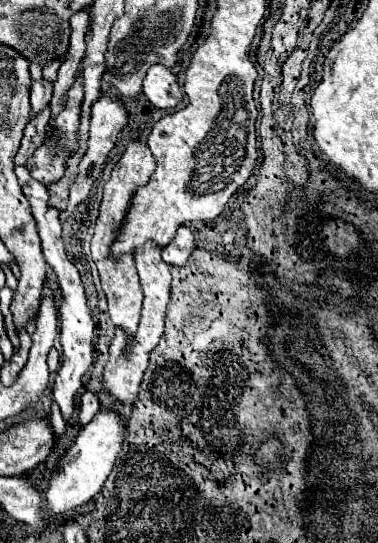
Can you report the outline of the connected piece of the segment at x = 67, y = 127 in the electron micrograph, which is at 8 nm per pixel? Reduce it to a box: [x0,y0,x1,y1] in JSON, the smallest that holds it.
[26,75,82,185]

